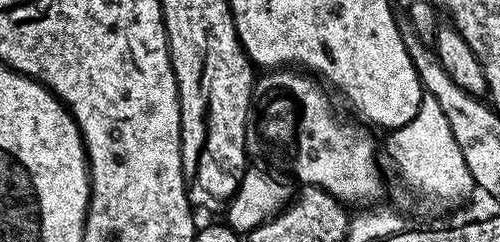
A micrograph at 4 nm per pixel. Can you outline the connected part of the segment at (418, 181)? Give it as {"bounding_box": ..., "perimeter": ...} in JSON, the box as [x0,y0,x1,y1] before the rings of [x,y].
{"bounding_box":[387,95,476,212],"perimeter":[[[424,95],[417,114],[388,136],[391,137],[387,140],[387,156],[400,182],[419,199],[425,211],[447,212],[476,191],[475,179],[469,174],[469,166],[465,166],[465,158],[461,158],[461,146],[457,146],[457,138],[453,138],[437,98]]]}

